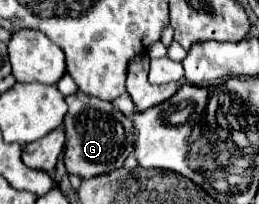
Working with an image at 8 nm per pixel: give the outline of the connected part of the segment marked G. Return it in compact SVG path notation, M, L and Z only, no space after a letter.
M72 94L66 98L66 102L68 102L68 114L64 118L64 130L66 130L64 164L68 174L76 174L80 178L92 178L122 168L124 160L130 154L134 154L136 134L132 128L132 120L124 116L112 102L104 102L94 96L82 94L80 102L80 94Z

